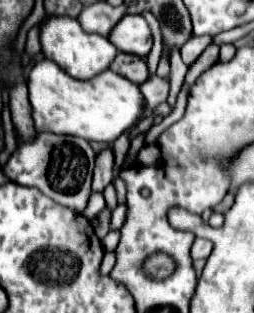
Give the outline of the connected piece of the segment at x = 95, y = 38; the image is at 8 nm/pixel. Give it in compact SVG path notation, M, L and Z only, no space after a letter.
M47 16L39 24L39 38L43 56L53 60L61 70L65 70L69 76L77 80L89 80L109 68L113 62L113 56L117 54L117 48L101 34L89 34L85 32L79 22L71 16Z

